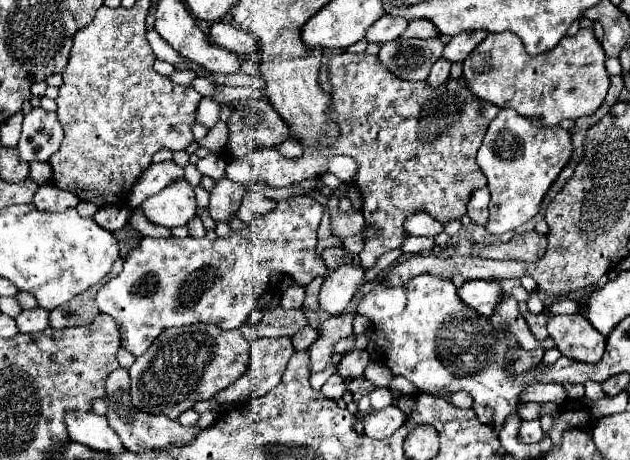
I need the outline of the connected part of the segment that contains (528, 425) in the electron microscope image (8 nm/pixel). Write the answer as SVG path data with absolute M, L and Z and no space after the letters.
M527 420L523 422L521 430L519 430L519 438L527 444L533 444L533 442L539 442L541 438L545 438L545 432L539 424L539 420Z

